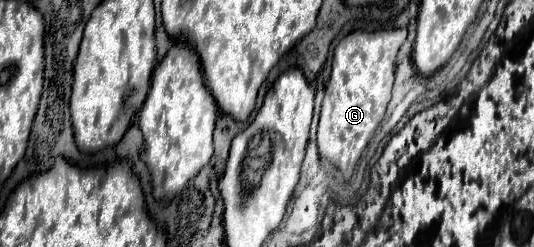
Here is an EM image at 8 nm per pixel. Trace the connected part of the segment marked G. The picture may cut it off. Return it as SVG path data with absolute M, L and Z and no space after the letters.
M407 28L360 29L347 34L333 52L333 70L321 106L317 144L319 154L337 166L345 178L351 178L361 152L383 120L395 78L395 56L405 38Z

